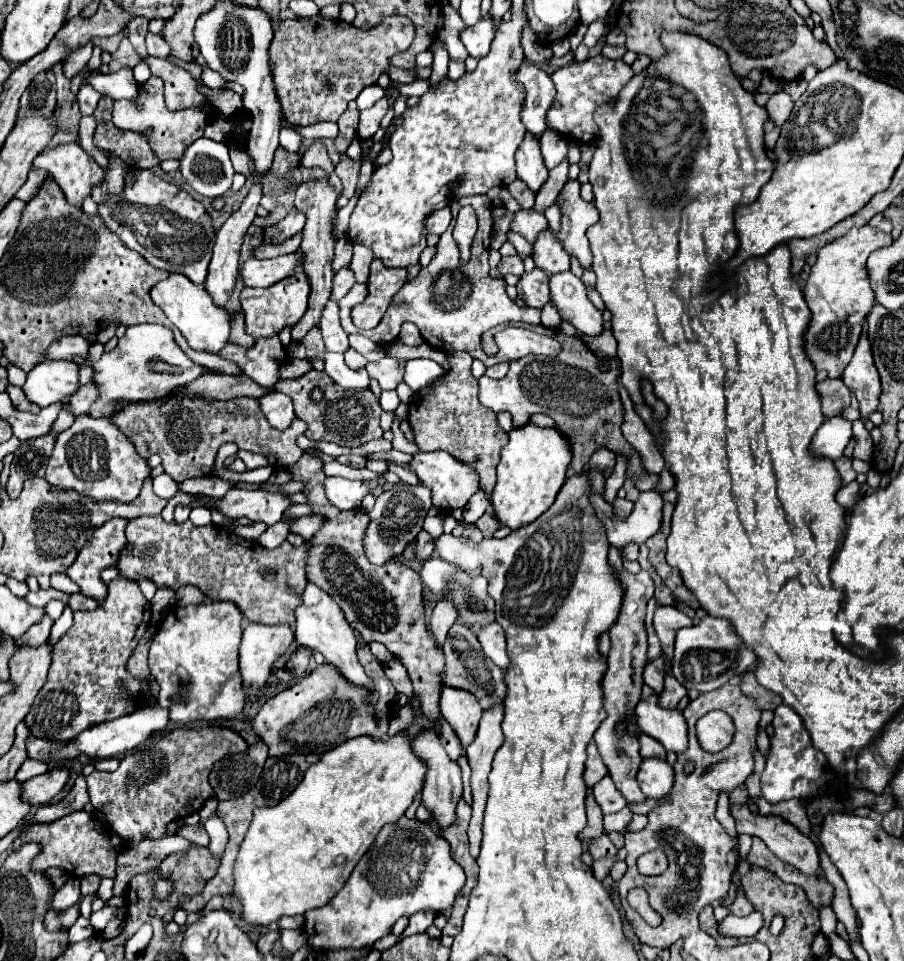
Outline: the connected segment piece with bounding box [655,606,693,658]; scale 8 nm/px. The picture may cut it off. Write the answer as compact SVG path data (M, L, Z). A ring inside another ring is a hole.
M657 606L655 608L655 630L657 630L657 636L661 640L661 648L669 658L673 656L675 634L683 626L693 626L693 620L687 618L675 606Z

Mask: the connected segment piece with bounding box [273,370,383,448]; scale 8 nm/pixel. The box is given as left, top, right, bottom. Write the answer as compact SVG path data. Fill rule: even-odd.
M309 370L307 374L293 378L293 380L279 380L273 388L277 392L285 392L293 400L297 418L309 422L309 428L305 432L305 436L309 440L327 440L327 442L335 442L339 446L357 448L371 440L383 438L383 428L379 426L379 416L381 416L383 408L381 408L377 396L369 388L343 390L325 372L317 372L317 370ZM315 386L319 386L325 392L325 400L319 404L313 404L309 400L309 394ZM355 440L357 440L357 444L355 444Z

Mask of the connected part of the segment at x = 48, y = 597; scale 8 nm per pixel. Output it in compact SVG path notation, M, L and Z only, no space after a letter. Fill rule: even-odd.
M41 588L37 592L29 592L25 596L25 602L31 604L31 606L35 606L35 608L45 608L51 600L59 600L63 604L69 604L69 598L71 598L71 594L67 594L67 592L59 592L55 588L47 588L47 590Z

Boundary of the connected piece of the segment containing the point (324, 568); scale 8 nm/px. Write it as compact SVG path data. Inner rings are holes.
M305 454L289 470L293 472L295 480L307 480L307 488L303 492L309 496L309 504L315 508L315 514L325 518L325 526L309 540L309 544L313 544L313 556L309 556L307 578L329 592L329 596L341 606L351 628L365 642L377 640L385 644L405 664L413 680L415 694L421 702L421 712L431 720L439 718L439 690L445 664L443 652L437 648L437 642L425 628L423 582L419 574L413 568L401 564L397 558L389 558L383 566L369 562L367 554L363 552L363 538L369 526L369 516L363 510L343 512L325 498L325 474L321 460Z

